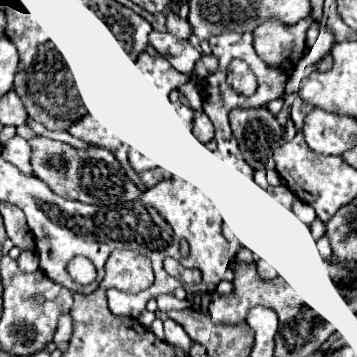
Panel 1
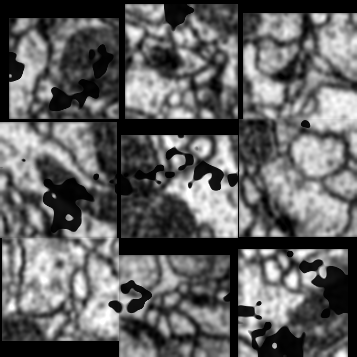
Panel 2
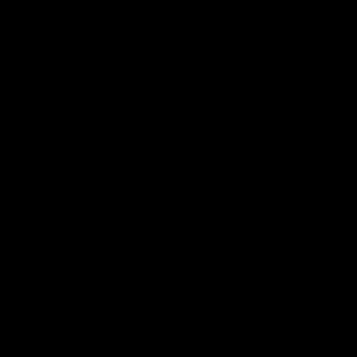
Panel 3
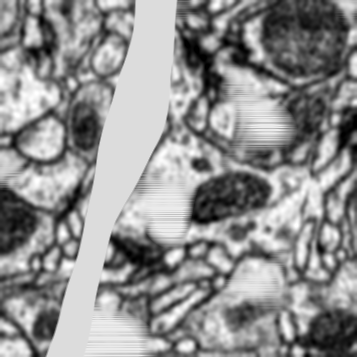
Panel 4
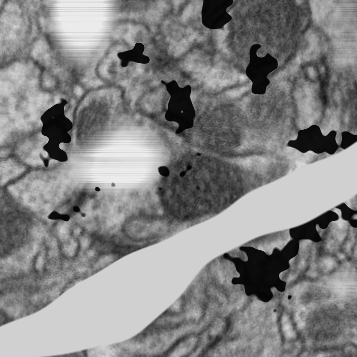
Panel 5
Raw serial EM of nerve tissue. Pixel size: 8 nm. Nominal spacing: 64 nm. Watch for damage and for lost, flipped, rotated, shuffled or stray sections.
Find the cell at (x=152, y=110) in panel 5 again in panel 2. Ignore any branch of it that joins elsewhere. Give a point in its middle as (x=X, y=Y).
(x=202, y=146)

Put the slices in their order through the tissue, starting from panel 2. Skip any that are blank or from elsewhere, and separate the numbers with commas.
2, 1, 5, 4

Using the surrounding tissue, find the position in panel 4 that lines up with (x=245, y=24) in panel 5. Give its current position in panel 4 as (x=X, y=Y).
(x=286, y=29)

